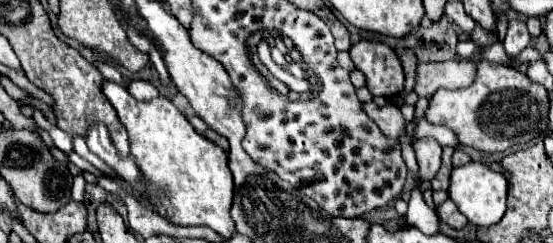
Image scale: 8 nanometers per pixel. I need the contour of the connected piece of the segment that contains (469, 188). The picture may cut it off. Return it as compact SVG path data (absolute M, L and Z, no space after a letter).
M468 163L452 169L448 193L450 193L450 199L456 203L456 207L466 215L466 219L472 225L480 227L480 225L494 225L500 217L504 217L506 189L508 189L508 181L502 173L492 171L484 163Z

